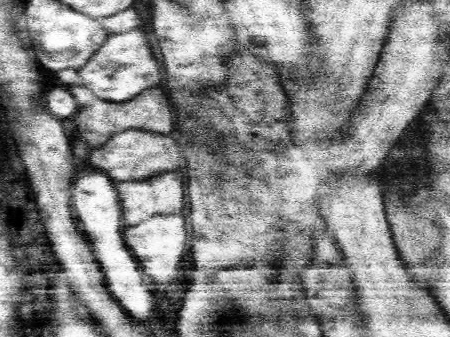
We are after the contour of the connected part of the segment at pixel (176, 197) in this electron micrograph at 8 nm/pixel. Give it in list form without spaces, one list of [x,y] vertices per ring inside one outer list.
[[[177,172],[153,177],[151,181],[117,183],[123,206],[122,221],[134,226],[154,215],[181,213],[185,205],[183,175]]]

